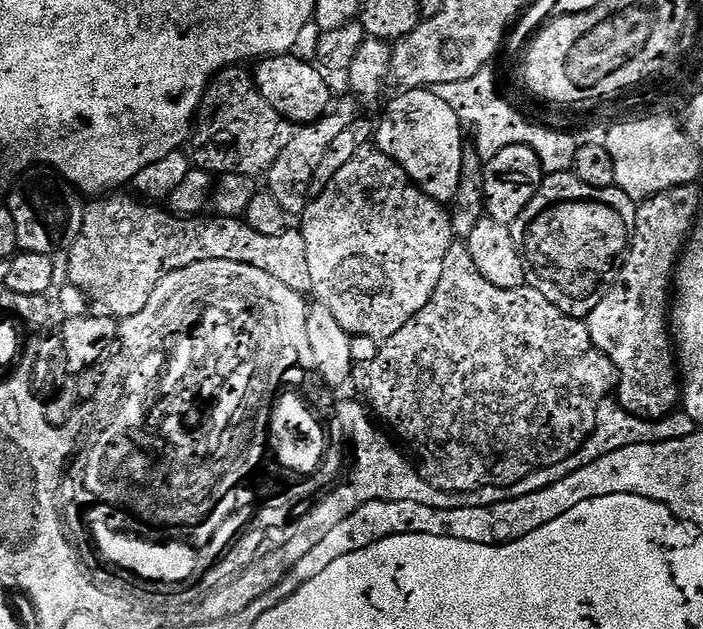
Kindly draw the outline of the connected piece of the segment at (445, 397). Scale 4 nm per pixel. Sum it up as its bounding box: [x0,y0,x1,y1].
[351,242,618,492]

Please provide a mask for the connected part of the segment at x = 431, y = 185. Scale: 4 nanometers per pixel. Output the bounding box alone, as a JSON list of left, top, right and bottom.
[374,89,464,202]

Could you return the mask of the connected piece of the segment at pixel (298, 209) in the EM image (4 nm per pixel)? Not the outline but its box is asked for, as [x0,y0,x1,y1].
[266,98,358,217]

